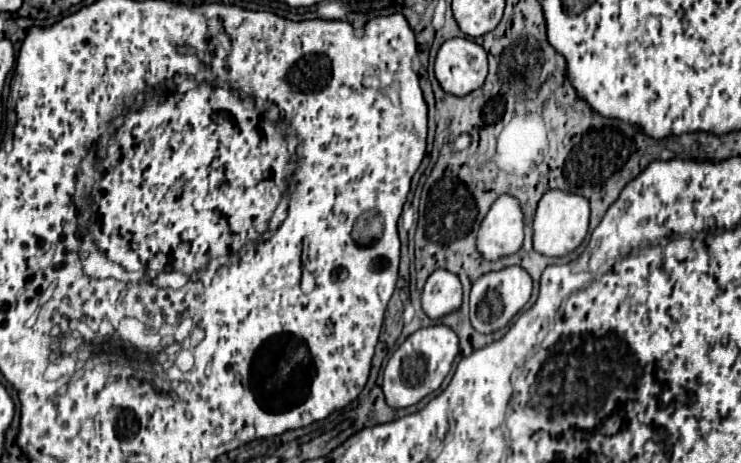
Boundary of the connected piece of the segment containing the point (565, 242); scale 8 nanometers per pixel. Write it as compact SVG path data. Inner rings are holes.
M549 189L541 197L537 211L535 211L533 247L543 255L561 257L581 245L581 241L587 235L587 227L589 227L589 201L575 193L563 193L561 189Z

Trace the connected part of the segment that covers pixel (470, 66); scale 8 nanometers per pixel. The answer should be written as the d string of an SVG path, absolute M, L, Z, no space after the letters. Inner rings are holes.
M469 37L445 41L435 59L435 77L451 95L479 89L487 77L487 53Z

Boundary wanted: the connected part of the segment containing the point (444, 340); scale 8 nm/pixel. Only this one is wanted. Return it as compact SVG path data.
M443 323L421 327L415 333L411 333L399 345L399 349L391 355L383 373L383 393L385 393L387 405L395 409L409 407L419 403L423 397L427 397L435 389L439 389L457 353L459 353L459 339L455 331Z

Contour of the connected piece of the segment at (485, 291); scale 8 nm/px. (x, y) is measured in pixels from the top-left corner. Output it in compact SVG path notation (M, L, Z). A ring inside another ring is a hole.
M509 265L499 271L489 271L471 287L471 323L479 333L493 333L509 323L509 319L529 301L533 281L521 265Z

